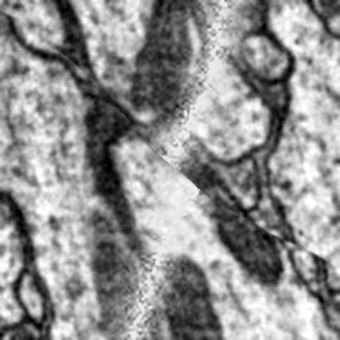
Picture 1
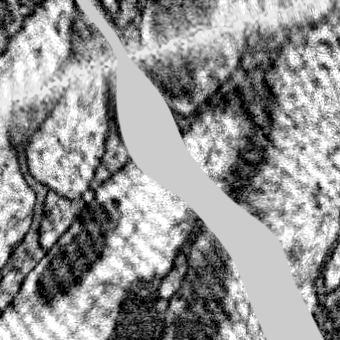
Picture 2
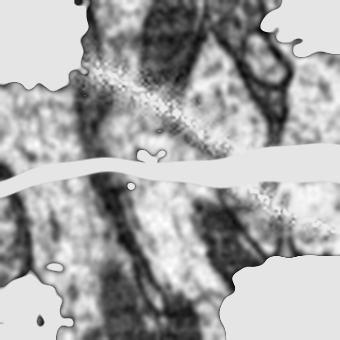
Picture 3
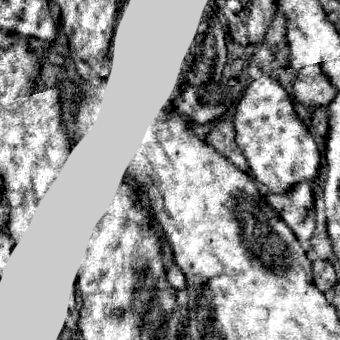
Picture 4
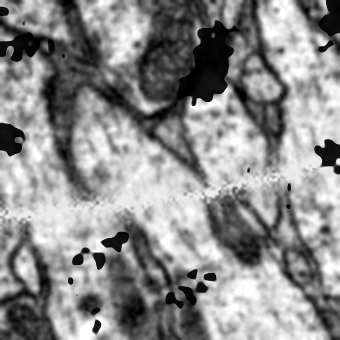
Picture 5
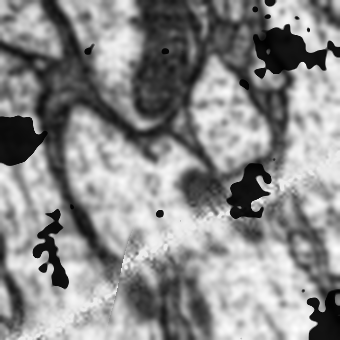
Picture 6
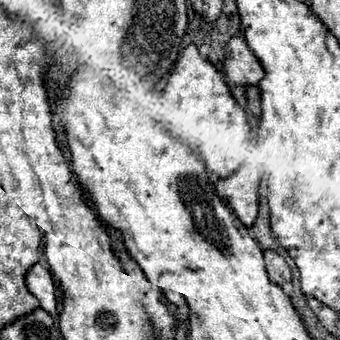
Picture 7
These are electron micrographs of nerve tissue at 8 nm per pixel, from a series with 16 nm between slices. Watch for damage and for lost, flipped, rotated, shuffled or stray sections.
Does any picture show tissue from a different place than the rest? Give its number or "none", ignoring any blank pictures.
none

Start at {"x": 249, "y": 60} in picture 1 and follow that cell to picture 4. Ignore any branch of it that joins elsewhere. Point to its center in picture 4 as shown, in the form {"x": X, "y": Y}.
{"x": 314, "y": 90}

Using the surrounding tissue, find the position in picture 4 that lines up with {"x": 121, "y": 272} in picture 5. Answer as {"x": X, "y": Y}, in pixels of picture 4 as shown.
{"x": 144, "y": 280}

